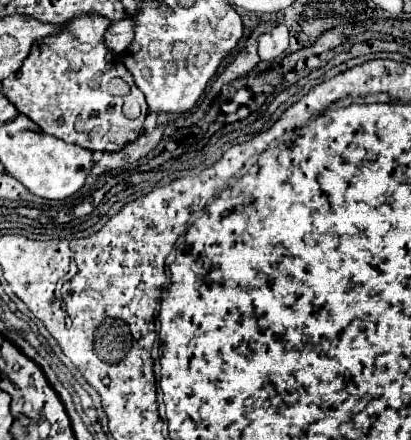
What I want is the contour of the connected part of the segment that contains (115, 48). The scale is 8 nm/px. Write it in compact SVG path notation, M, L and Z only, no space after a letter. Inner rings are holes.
M125 17L121 21L115 21L107 33L105 33L105 43L107 47L113 51L113 53L123 53L131 41L133 41L133 31L135 25L133 25L133 19L131 17Z

